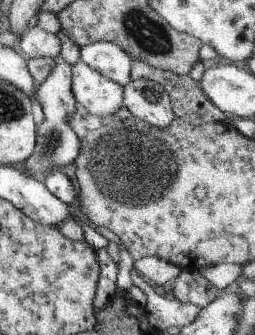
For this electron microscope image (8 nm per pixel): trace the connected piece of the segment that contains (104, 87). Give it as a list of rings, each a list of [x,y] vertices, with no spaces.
[[[80,60],[70,67],[71,91],[84,113],[107,117],[123,106],[123,86],[91,69]]]

